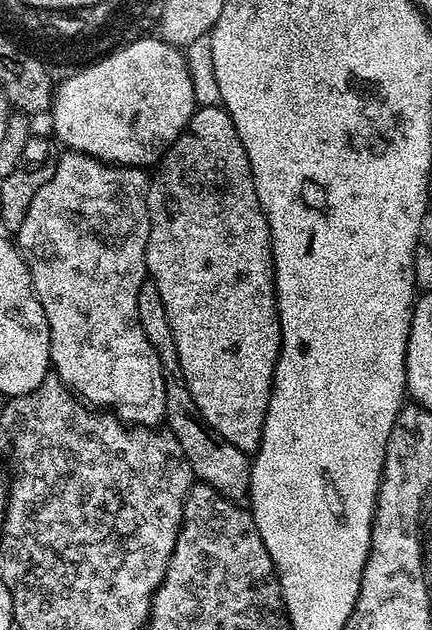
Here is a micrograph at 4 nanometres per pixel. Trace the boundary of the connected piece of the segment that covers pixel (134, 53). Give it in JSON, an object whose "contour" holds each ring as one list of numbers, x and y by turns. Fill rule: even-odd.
{"contour":[[142,36,78,69,70,78,62,77,55,90,51,115,56,141,70,151,115,166,149,168,160,163,170,144,184,132,197,107,184,53,160,36]]}

